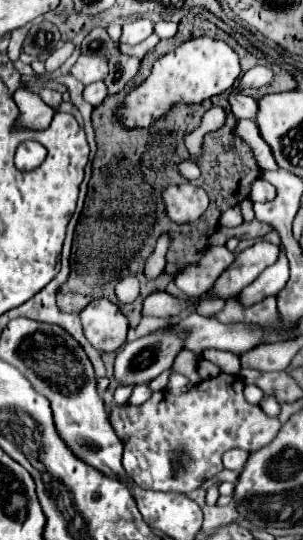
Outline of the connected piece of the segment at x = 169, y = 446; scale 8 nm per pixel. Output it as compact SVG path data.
M220 373L218 377L204 379L198 385L192 387L186 395L172 395L168 391L156 391L146 403L142 405L124 405L124 407L112 407L110 411L110 423L118 435L118 439L124 443L124 469L134 479L136 485L142 489L154 489L154 491L174 491L174 493L188 493L202 485L204 479L214 477L218 471L222 471L222 453L228 449L244 449L244 451L256 451L264 445L268 445L280 431L282 423L278 419L268 417L260 405L252 405L244 399L244 381L238 375L226 375Z

